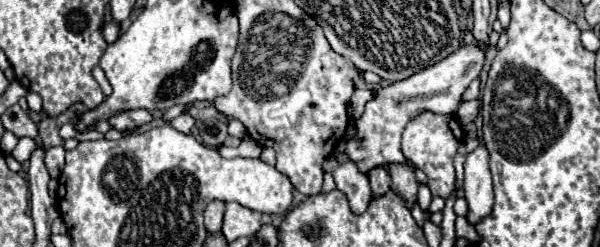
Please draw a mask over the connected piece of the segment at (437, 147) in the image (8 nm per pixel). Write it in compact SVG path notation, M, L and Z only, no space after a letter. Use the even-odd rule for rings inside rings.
M426 111L408 121L404 135L402 135L402 151L404 151L404 157L414 167L422 169L428 175L428 187L430 187L432 195L448 199L448 195L454 191L452 159L454 159L462 139L464 139L464 131L458 125L456 117L452 117L452 115L438 115L438 113Z

